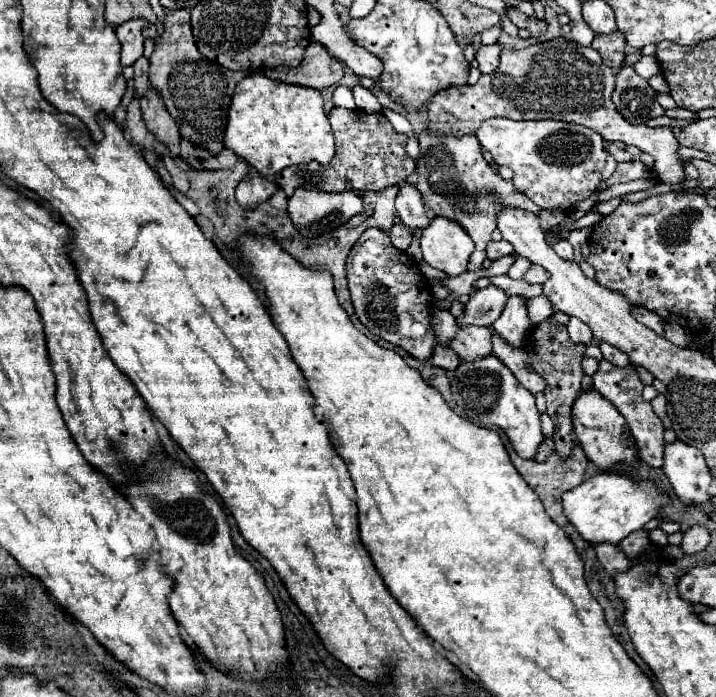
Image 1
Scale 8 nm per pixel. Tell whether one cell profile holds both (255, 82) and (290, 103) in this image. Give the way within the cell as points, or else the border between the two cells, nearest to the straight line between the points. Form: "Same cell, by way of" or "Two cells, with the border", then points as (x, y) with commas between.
Same cell, by way of (271, 97)

